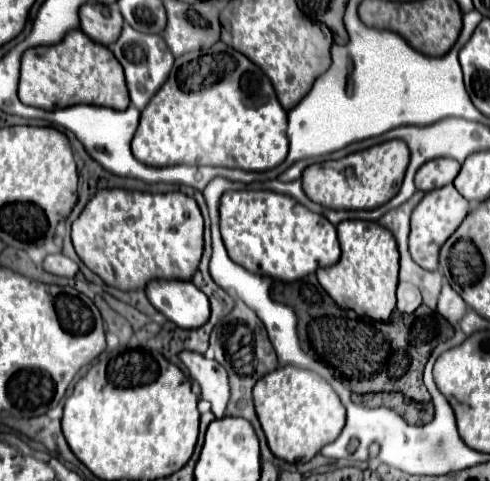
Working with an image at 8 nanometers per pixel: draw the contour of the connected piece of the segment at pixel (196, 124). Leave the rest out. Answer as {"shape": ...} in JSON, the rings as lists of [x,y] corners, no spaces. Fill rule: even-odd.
{"shape":[[[217,42],[209,50],[187,52],[175,60],[169,80],[141,112],[141,122],[133,136],[131,150],[133,156],[147,166],[195,164],[265,172],[279,166],[287,156],[287,112],[281,108],[271,80],[263,74],[263,70],[241,52]]]}

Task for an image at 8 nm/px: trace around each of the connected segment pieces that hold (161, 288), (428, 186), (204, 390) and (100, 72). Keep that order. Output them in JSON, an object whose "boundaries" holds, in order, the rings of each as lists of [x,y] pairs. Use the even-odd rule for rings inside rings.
{"boundaries":[[[[151,280],[145,286],[145,294],[179,328],[199,328],[209,320],[209,300],[193,282]]],[[[435,158],[423,164],[415,176],[415,186],[423,192],[431,192],[435,188],[443,188],[455,180],[461,164],[453,158]]],[[[185,350],[179,354],[179,358],[189,368],[191,378],[199,382],[201,398],[211,402],[211,410],[213,410],[215,418],[223,418],[229,396],[231,396],[227,370],[223,366],[219,366],[215,360],[207,360],[205,356],[201,356],[197,352]]],[[[71,30],[59,44],[25,50],[21,56],[19,100],[27,106],[39,106],[43,110],[57,110],[75,104],[125,110],[129,106],[129,92],[125,88],[123,68],[109,48],[95,44],[81,30]]]]}

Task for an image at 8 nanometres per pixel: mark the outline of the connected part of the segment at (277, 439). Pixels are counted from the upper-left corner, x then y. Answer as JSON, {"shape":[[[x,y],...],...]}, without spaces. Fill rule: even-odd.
{"shape":[[[281,366],[257,380],[253,386],[253,402],[271,452],[287,462],[311,460],[345,426],[345,408],[329,382],[297,366]]]}

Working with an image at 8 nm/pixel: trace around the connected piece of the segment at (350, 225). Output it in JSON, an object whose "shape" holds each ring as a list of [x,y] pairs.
{"shape":[[[345,220],[337,226],[341,260],[333,266],[319,268],[317,278],[323,290],[341,306],[351,308],[359,316],[373,320],[389,320],[395,310],[395,288],[399,274],[399,250],[393,234],[377,222]]]}

